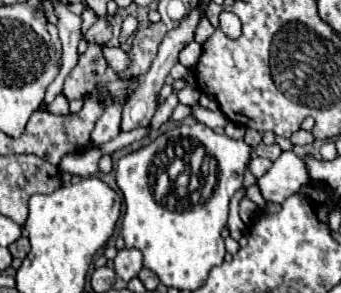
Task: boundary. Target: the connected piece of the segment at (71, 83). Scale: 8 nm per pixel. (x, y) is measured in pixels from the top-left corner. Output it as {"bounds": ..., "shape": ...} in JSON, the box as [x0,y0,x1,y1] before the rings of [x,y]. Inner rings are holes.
{"bounds":[64,42,108,100],"shape":[[[88,42],[86,52],[80,54],[78,64],[64,82],[64,96],[68,100],[90,96],[96,90],[96,86],[104,80],[106,70],[108,62],[102,54],[102,46],[96,42]]]}

